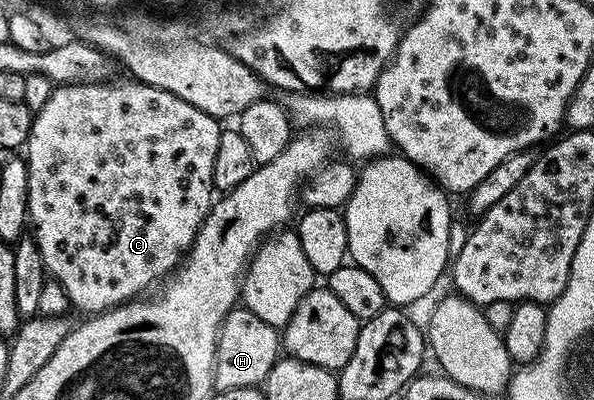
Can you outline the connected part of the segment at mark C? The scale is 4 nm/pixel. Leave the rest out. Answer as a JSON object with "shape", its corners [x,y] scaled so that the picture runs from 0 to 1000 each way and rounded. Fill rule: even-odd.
{"shape":[[[222,193],[199,198],[170,208],[108,208],[94,215],[88,225],[82,253],[76,253],[72,270],[54,295],[52,338],[42,360],[42,395],[49,423],[49,503],[45,505],[49,568],[56,580],[66,640],[81,690],[99,708],[103,723],[109,723],[128,780],[131,775],[146,778],[140,783],[185,778],[189,768],[200,768],[221,748],[236,745],[249,723],[259,720],[263,710],[279,698],[313,648],[315,630],[320,628],[345,543],[355,530],[359,505],[355,445],[359,400],[365,393],[370,300],[278,223],[237,208]]]}

